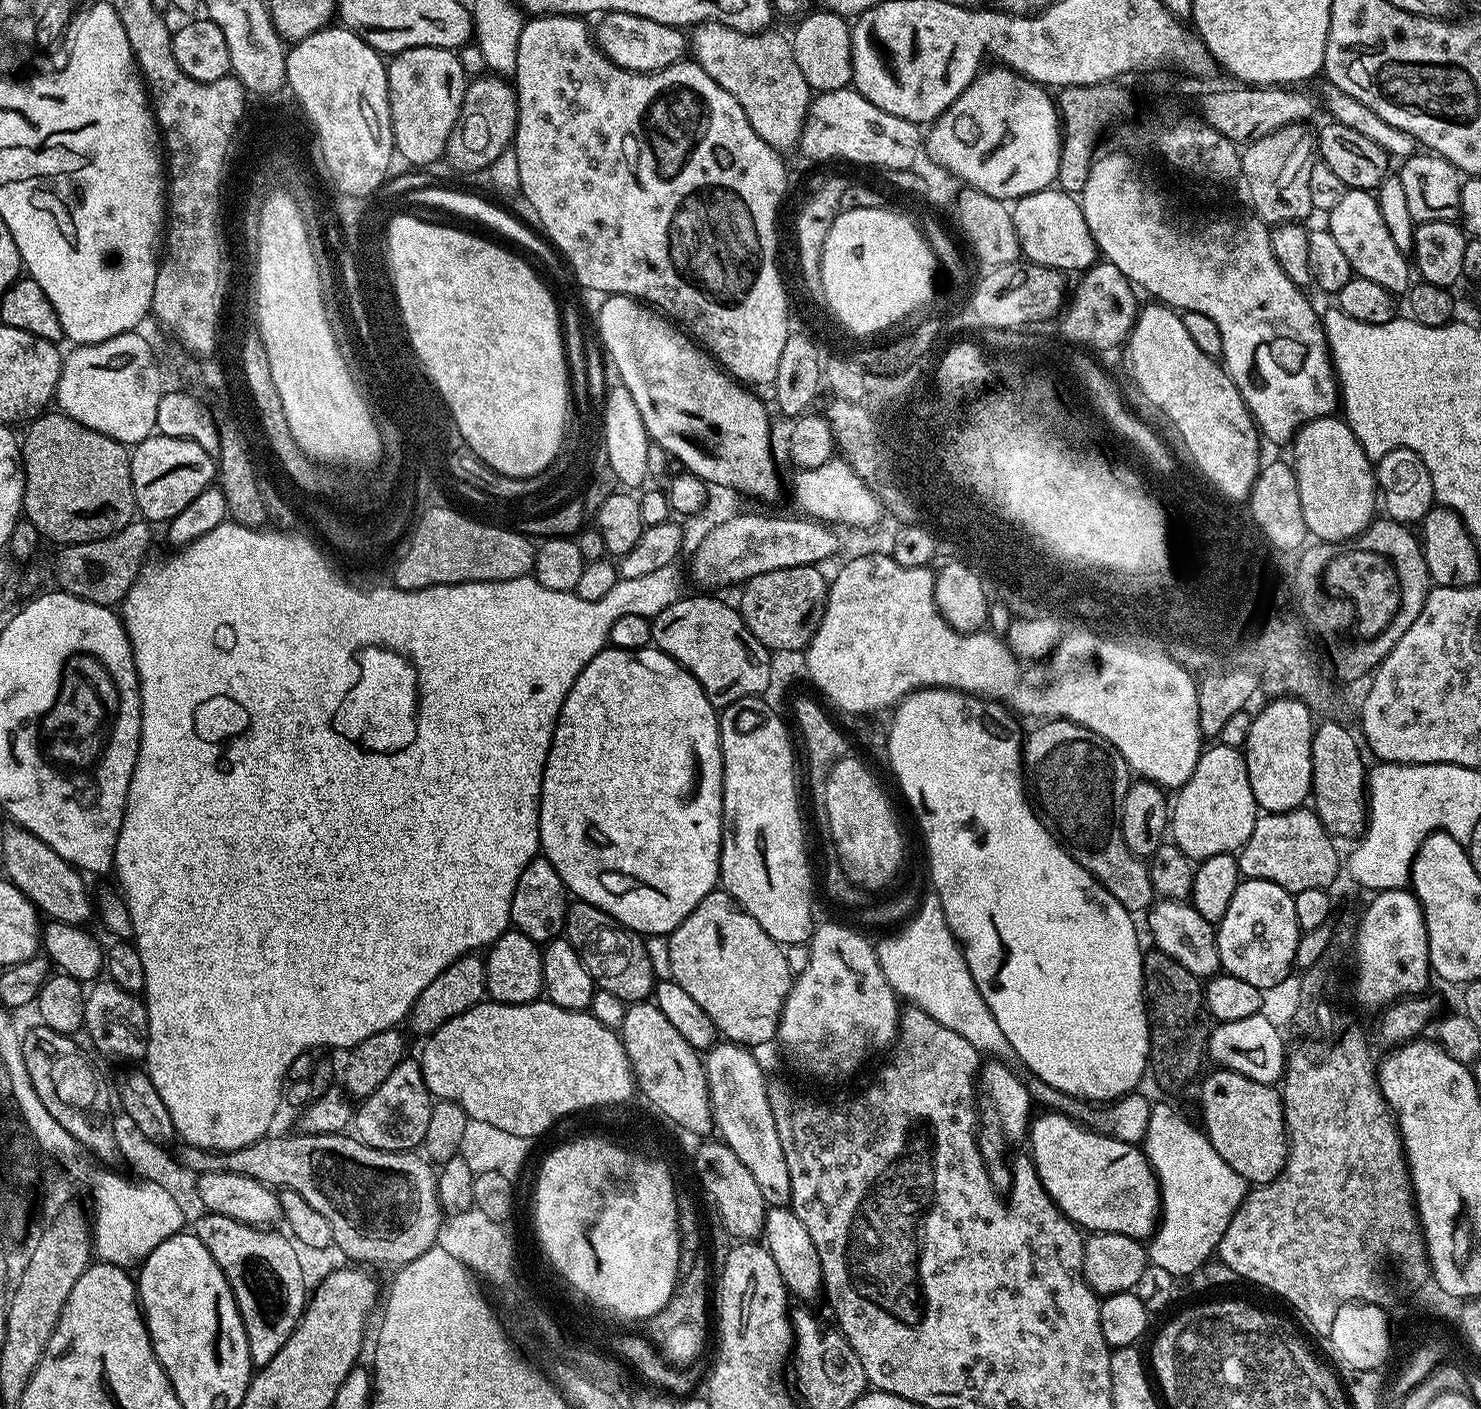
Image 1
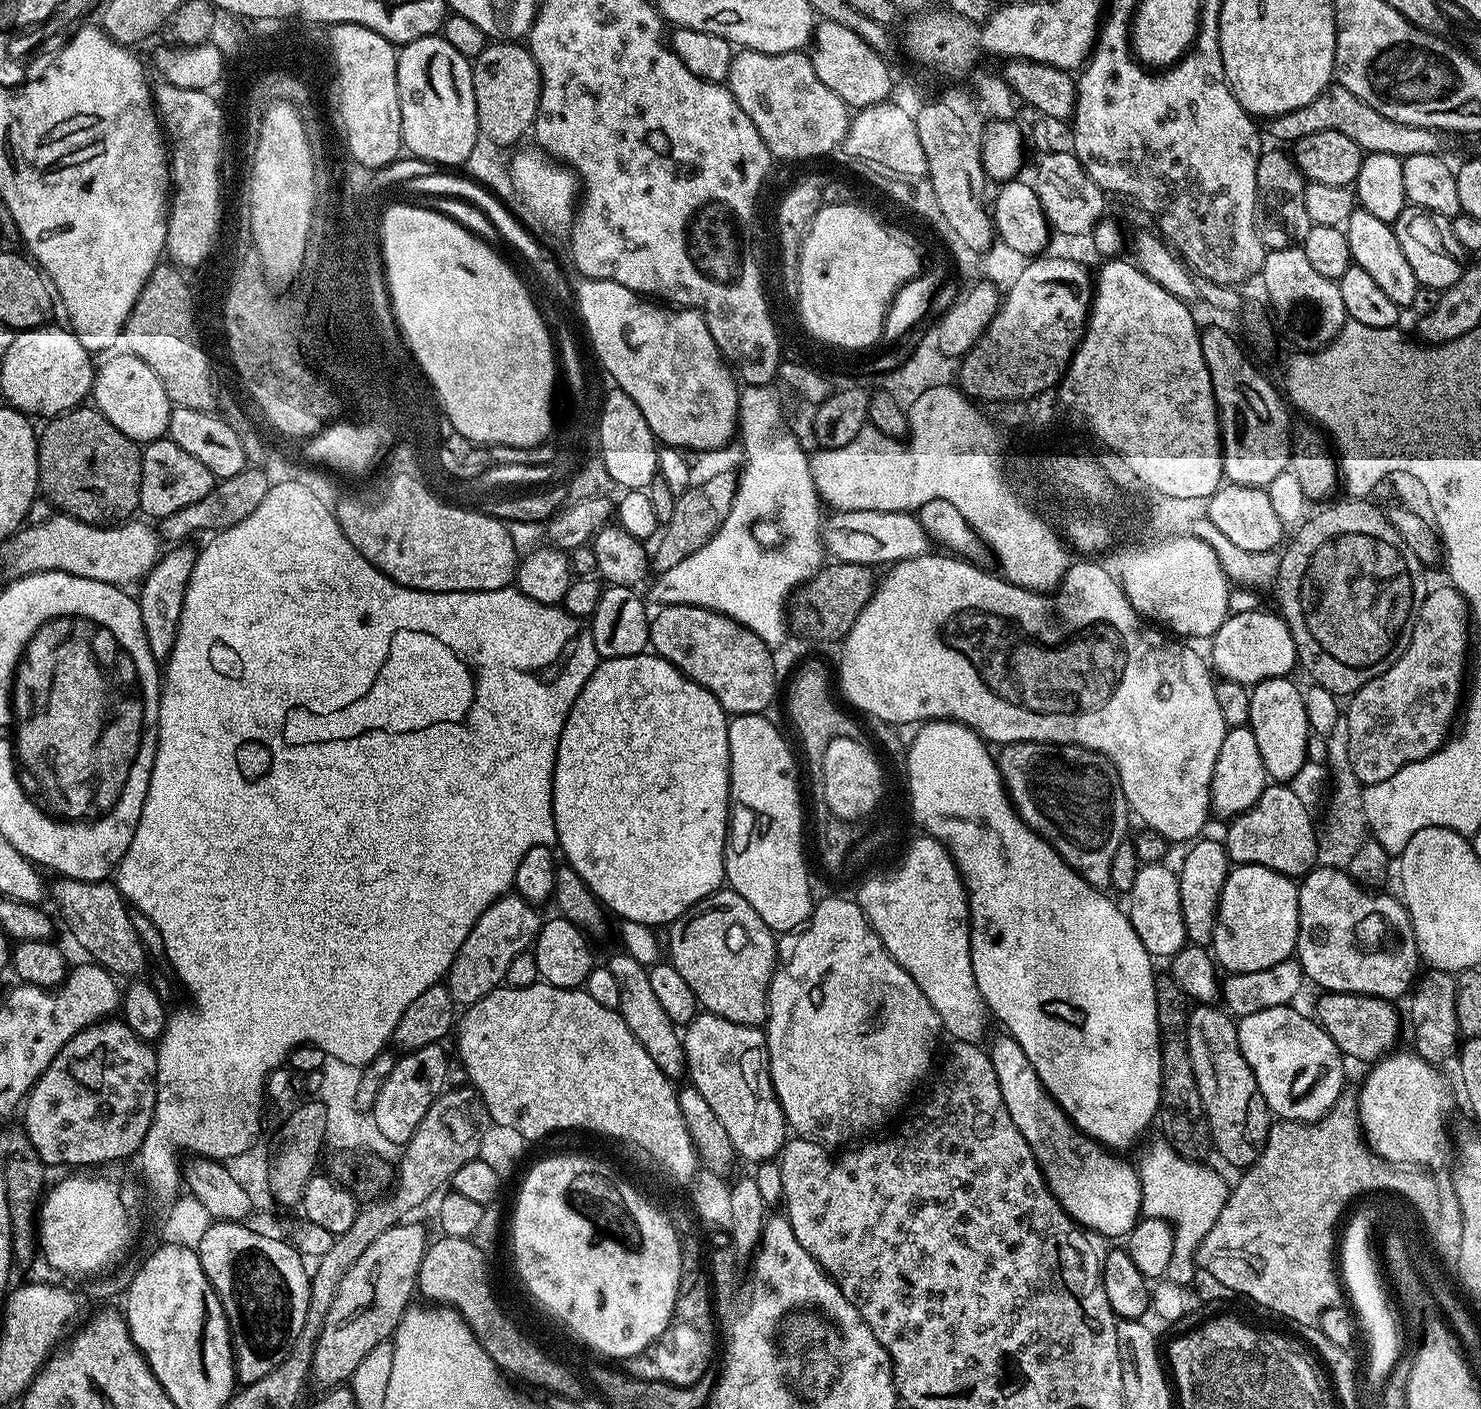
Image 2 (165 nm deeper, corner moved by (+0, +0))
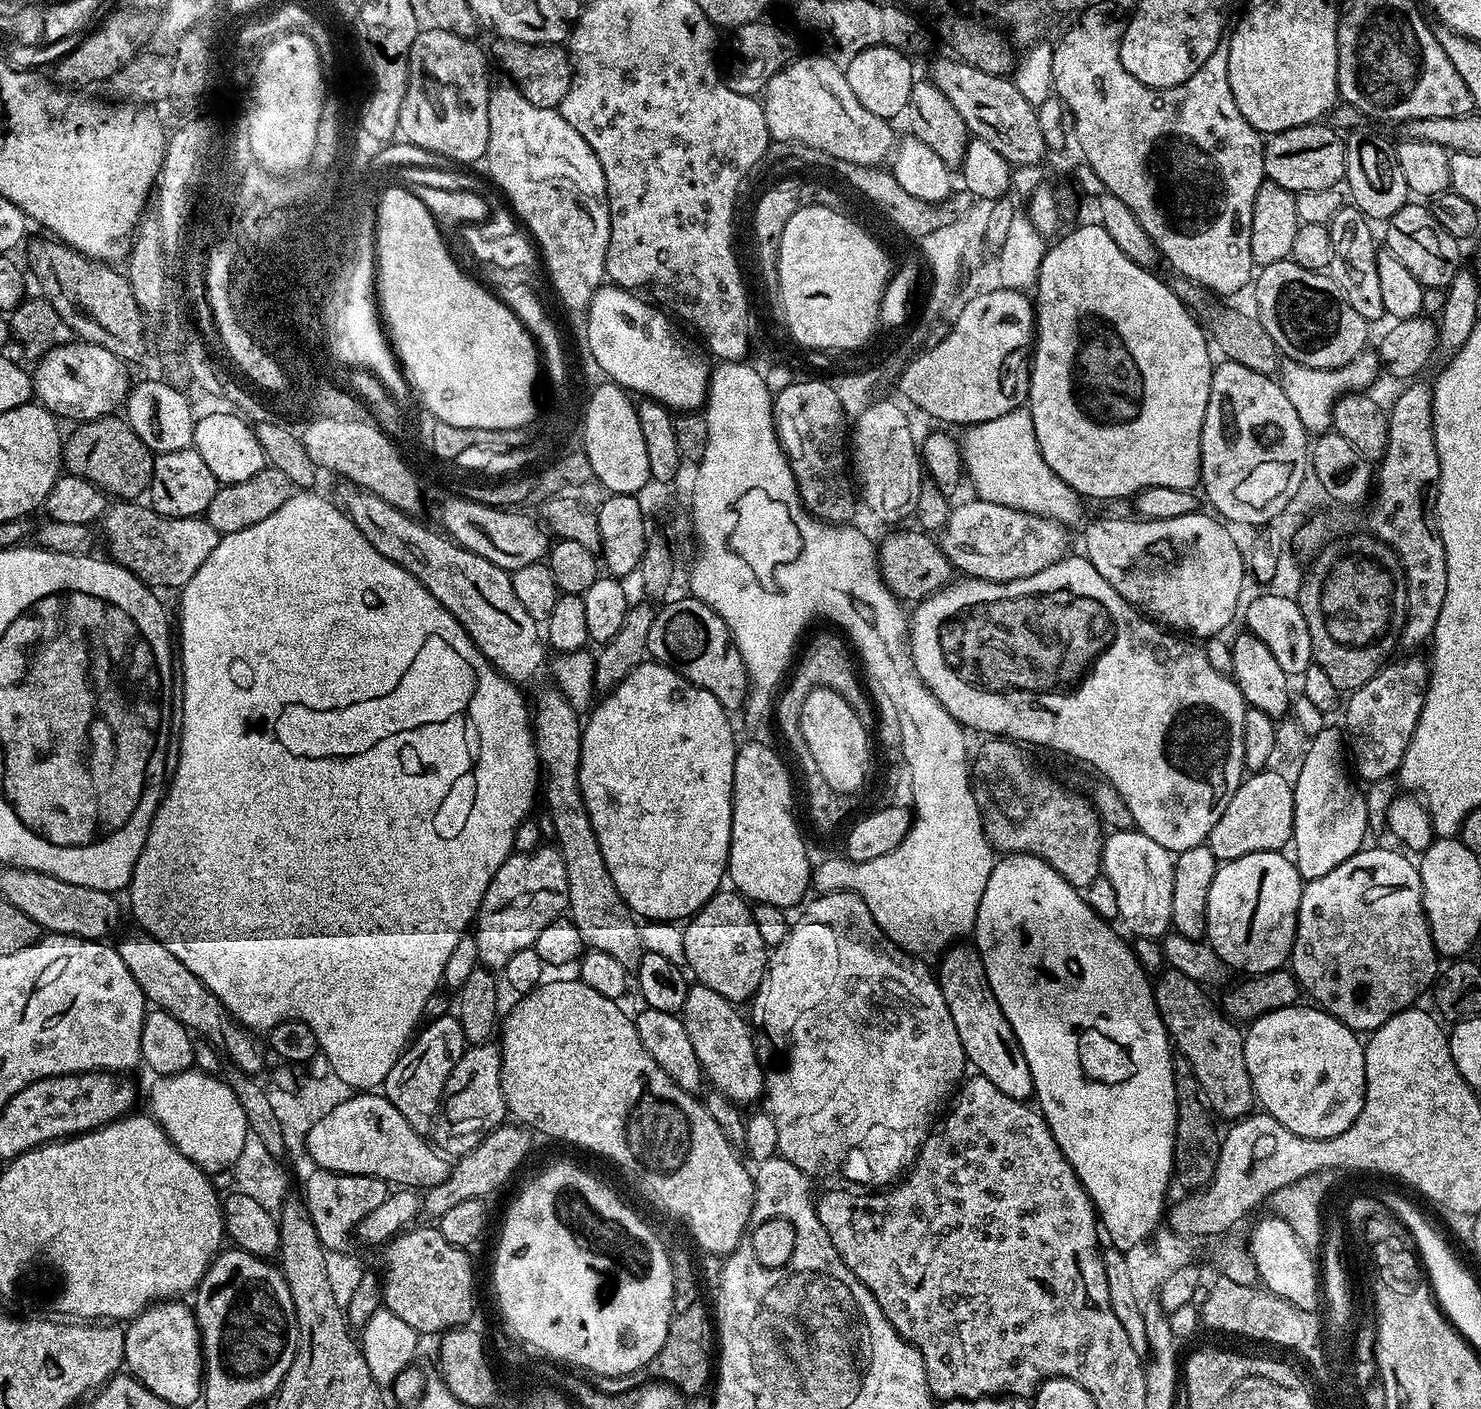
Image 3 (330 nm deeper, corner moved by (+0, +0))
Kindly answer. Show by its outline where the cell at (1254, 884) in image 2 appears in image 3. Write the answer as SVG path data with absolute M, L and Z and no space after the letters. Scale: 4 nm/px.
M1283 851L1255 852L1242 858L1225 860L1217 867L1214 882L1210 882L1206 940L1229 969L1237 968L1244 972L1240 974L1275 972L1289 963L1304 884L1295 863L1284 855Z

